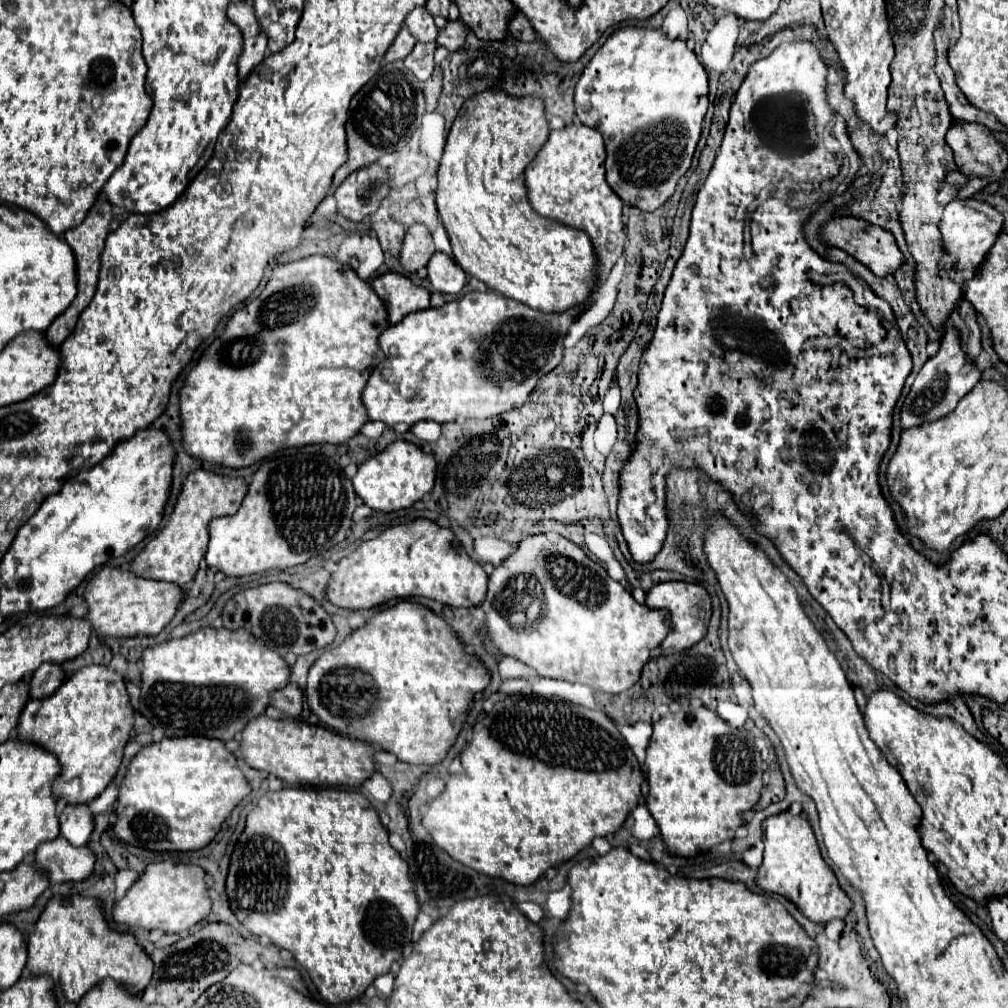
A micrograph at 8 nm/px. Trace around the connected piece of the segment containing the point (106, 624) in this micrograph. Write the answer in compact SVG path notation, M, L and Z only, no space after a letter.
M102 567L86 585L84 601L88 605L86 621L92 623L92 629L98 637L142 637L142 635L158 635L174 617L178 601L182 599L182 591L178 585L170 585L166 581L142 579L134 577L128 571Z

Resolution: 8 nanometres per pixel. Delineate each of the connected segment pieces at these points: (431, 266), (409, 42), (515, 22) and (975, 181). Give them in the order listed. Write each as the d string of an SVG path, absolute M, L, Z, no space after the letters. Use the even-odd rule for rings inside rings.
M434 253L428 263L428 281L434 291L458 295L466 285L466 273L462 267L444 253Z
M402 27L400 33L396 35L396 39L392 41L392 45L388 47L384 59L386 59L386 61L398 61L398 59L404 59L404 57L412 51L414 43L416 43L416 39L410 35L410 31L408 31L406 27Z
M514 9L512 17L510 17L510 23L508 23L508 33L520 41L534 41L536 39L536 33L534 29L530 27L528 19L524 17L522 11Z
M974 177L968 181L965 187L960 189L956 200L969 199L989 184L990 180L985 177Z

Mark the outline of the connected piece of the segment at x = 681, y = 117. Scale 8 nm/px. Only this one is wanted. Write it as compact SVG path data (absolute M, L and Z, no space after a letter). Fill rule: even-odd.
M622 27L614 31L596 55L584 67L574 93L576 115L588 125L606 133L606 181L616 195L642 209L656 211L674 193L678 179L688 171L696 143L700 139L702 121L708 111L708 75L694 51L682 39L668 39L662 31ZM646 143L656 143L656 149L640 149Z

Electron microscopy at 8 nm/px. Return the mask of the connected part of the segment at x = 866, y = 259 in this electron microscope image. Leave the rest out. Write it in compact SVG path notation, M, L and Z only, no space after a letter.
M832 217L818 233L820 241L824 241L830 247L838 247L842 251L846 251L848 255L852 255L854 259L858 259L862 265L866 265L876 277L884 277L892 271L896 271L902 265L902 253L898 251L898 245L892 237L890 231L870 225L862 219L856 217Z

